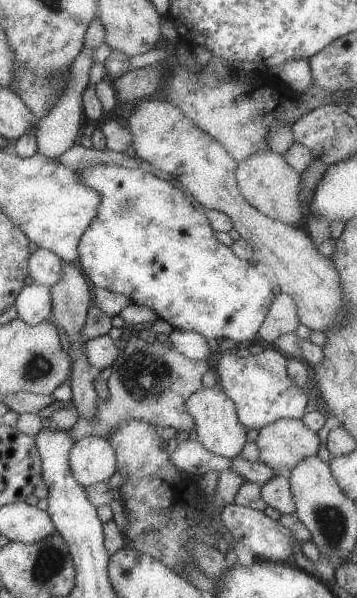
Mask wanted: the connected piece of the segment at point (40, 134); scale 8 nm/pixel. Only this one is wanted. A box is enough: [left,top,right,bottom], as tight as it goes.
[34,16,104,159]

